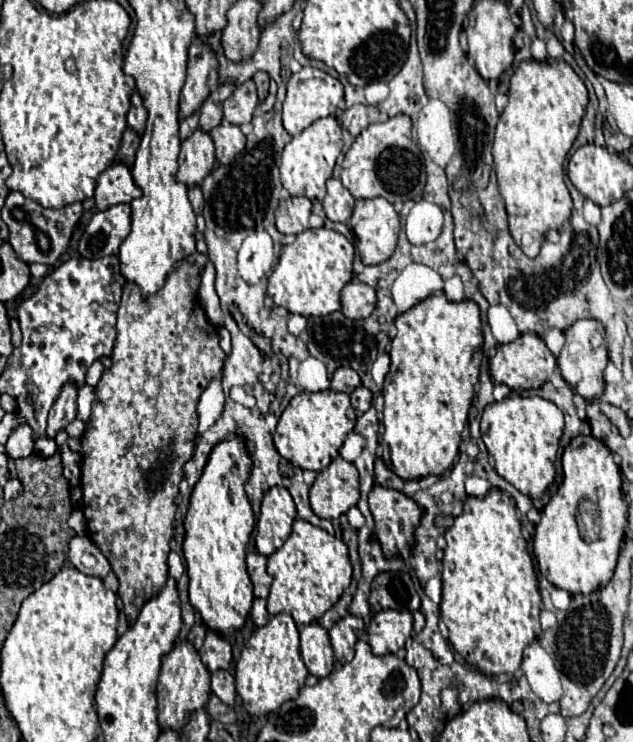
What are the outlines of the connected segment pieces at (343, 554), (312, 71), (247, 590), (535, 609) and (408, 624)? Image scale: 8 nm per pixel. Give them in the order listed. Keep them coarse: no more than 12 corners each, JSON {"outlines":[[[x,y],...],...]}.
{"outlines":[[[297,519],[269,557],[269,615],[301,627],[351,583],[347,545]],[[303,67],[291,75],[283,127],[299,135],[339,109],[343,85]],[[219,441],[193,487],[183,555],[205,627],[243,627],[253,457]],[[505,491],[445,533],[441,619],[513,677],[543,601]],[[379,611],[367,629],[375,655],[395,655],[411,637],[409,611]]]}

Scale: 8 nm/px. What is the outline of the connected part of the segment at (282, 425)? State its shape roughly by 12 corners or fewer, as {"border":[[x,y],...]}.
{"border":[[347,393],[295,395],[273,439],[319,473],[355,427]]}

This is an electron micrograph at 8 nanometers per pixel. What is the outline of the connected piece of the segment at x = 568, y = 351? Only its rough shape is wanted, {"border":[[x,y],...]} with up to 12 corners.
{"border":[[599,321],[565,331],[557,363],[583,399],[605,387],[607,349]]}

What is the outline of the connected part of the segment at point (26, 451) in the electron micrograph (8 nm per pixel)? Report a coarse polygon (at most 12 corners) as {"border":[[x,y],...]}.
{"border":[[17,429],[5,443],[11,459],[33,453],[31,429]]}

